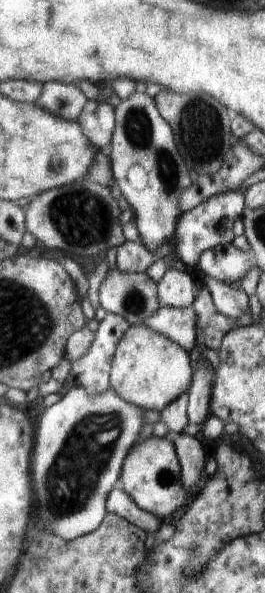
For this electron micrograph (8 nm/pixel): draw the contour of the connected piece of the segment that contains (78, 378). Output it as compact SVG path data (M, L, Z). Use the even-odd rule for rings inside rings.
M108 312L99 322L88 353L72 362L67 379L69 386L82 386L89 394L99 394L111 387L109 375L116 346L130 323L119 313Z

